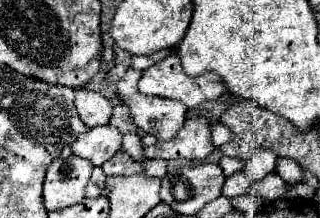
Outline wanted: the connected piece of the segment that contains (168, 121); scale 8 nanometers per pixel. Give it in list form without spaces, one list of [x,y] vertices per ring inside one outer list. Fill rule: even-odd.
[[[126,70],[124,78],[116,84],[116,96],[130,108],[130,116],[138,128],[158,140],[170,140],[182,128],[188,108],[176,100],[140,94],[136,84],[141,76],[138,70]]]

